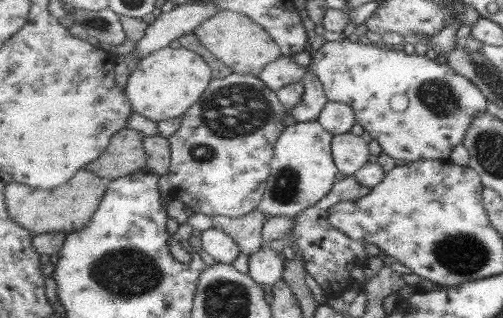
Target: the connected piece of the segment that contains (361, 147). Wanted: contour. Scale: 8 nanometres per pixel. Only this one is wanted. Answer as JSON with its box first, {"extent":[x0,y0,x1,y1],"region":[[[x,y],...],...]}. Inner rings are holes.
{"extent":[332,132,372,176],"region":[[[351,132],[334,136],[332,153],[338,170],[345,176],[355,174],[369,164],[372,154],[369,142]]]}

